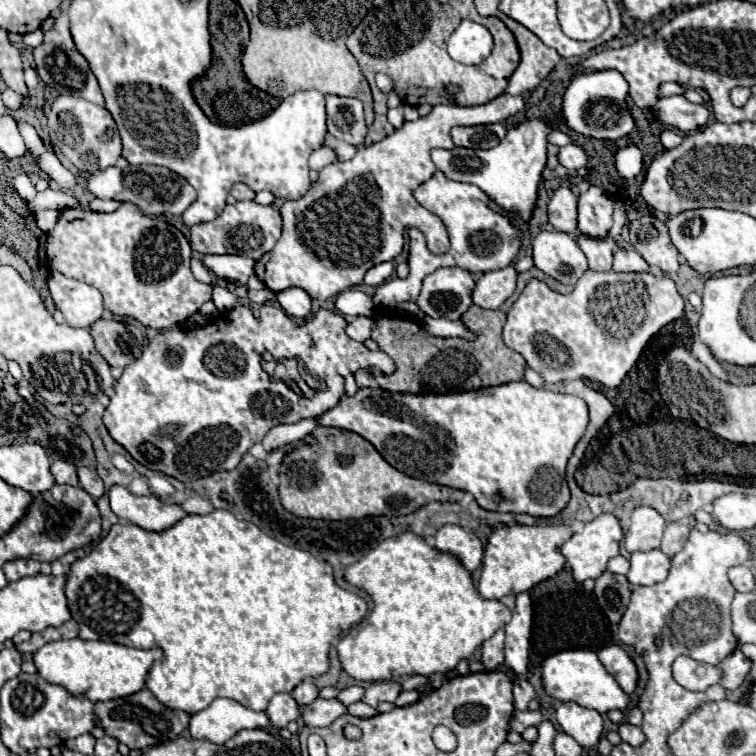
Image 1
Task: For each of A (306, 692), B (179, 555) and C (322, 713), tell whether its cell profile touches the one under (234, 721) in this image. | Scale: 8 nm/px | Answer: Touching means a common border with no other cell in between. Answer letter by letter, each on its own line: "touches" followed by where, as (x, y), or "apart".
A: apart
B: touches (233, 700)
C: apart

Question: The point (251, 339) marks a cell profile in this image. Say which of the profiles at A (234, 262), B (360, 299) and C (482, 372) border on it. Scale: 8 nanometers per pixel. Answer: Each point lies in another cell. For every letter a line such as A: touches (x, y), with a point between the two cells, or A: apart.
A: apart
B: touches (340, 314)
C: touches (380, 373)

